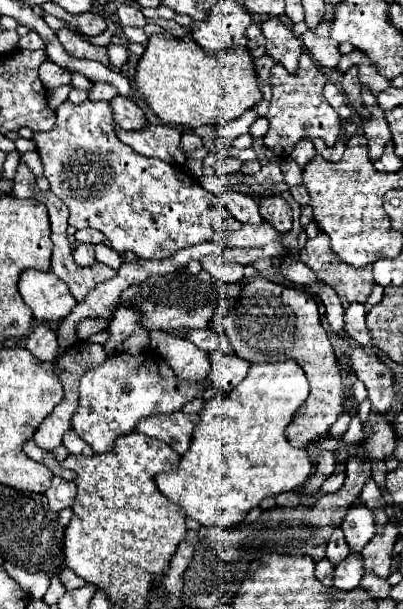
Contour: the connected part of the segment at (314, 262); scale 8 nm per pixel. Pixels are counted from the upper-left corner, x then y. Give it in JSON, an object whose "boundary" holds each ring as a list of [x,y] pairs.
{"boundary":[[[320,233],[314,239],[308,239],[306,247],[298,253],[298,259],[308,265],[322,283],[330,285],[344,307],[350,303],[366,303],[370,291],[374,287],[372,265],[366,269],[356,269],[344,261],[330,249],[330,239],[326,233]]]}

